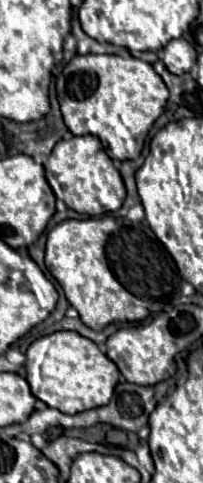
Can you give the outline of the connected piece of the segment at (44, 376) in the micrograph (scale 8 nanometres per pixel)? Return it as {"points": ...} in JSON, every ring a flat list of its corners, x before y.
{"points":[[56,331,34,341,26,351,26,359,26,381,32,395,48,407,68,415,108,405,120,377,118,367,98,349,98,345,76,331]]}

